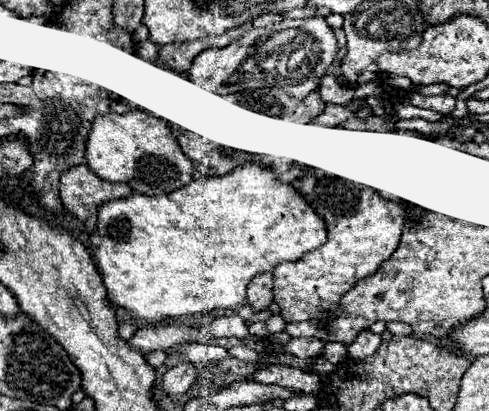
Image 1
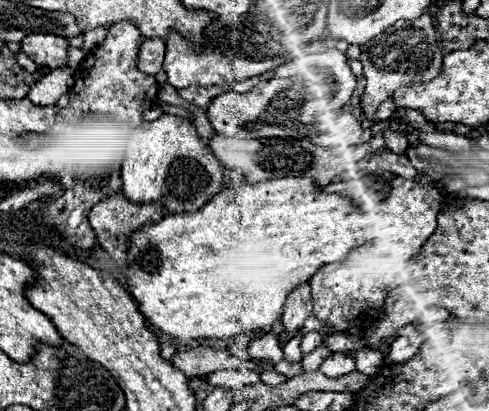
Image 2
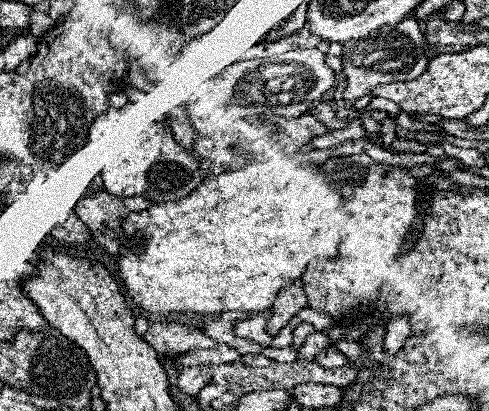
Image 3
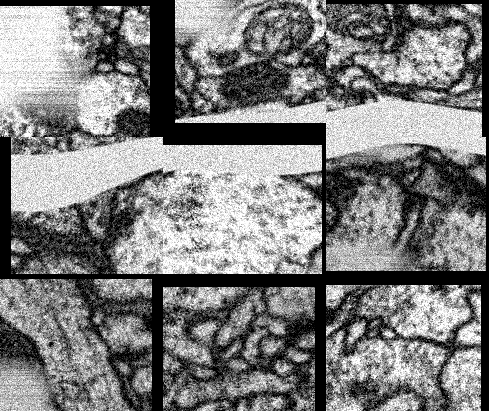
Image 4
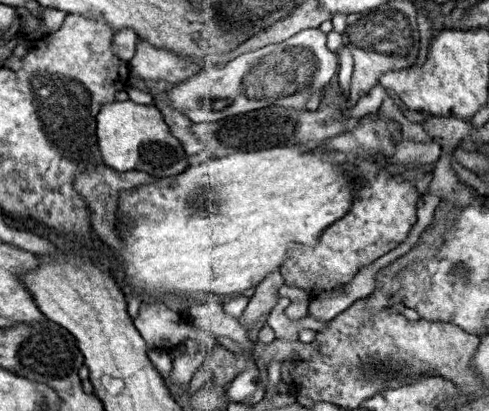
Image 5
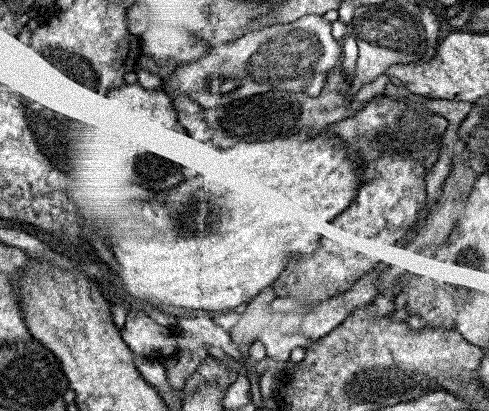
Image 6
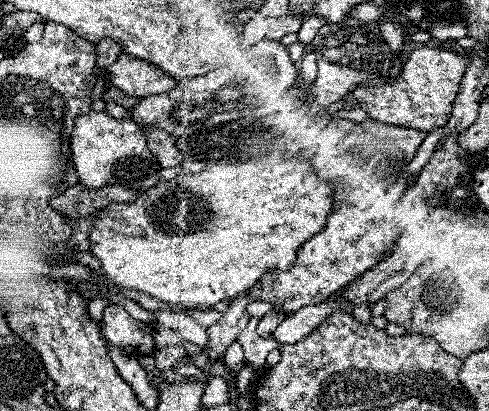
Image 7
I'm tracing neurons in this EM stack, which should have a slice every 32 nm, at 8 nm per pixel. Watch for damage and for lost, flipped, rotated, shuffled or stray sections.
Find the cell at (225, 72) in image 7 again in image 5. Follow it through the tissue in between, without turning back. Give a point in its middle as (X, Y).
(249, 83)

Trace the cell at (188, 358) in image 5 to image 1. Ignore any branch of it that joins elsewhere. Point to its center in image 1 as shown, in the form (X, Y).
(178, 381)

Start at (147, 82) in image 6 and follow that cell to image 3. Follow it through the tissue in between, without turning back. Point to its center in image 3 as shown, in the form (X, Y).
(132, 95)

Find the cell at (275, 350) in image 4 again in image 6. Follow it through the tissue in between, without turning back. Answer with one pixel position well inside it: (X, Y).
(291, 324)

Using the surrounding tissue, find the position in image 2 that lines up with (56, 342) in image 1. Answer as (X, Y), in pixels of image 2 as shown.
(100, 363)

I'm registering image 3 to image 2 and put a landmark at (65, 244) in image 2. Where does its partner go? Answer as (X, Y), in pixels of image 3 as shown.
(56, 237)

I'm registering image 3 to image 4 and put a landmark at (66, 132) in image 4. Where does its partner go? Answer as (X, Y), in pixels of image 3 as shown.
(97, 196)

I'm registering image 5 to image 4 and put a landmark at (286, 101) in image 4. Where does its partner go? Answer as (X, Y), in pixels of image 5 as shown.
(294, 150)

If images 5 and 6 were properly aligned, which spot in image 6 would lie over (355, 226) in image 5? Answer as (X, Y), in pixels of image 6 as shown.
(358, 216)

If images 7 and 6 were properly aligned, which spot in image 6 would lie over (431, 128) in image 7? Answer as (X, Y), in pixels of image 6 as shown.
(474, 101)

